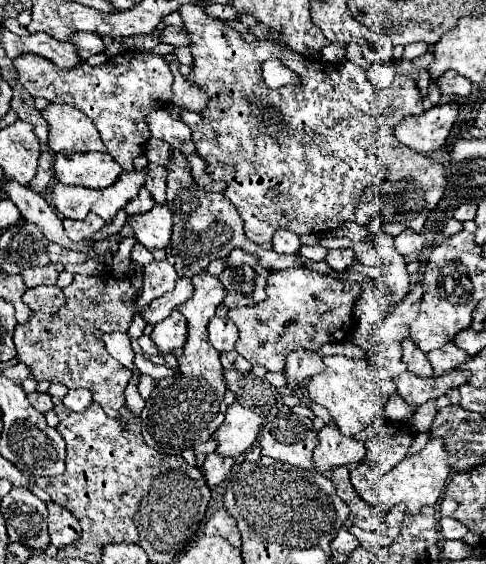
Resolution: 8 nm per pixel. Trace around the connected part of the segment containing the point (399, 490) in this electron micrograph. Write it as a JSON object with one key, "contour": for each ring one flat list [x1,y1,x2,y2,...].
{"contour":[[434,437,434,439,428,441,428,445,420,453,406,457,392,471,382,475,376,481,374,491,376,491,376,495,380,499,380,503,386,503,388,507,392,507,396,503,404,503,408,507,408,513,416,515,416,513,420,513,420,509,424,505,438,503,440,493,446,487,446,481,448,481,448,477,452,473,452,463,454,461,456,461,456,457,446,451,442,439]]}

